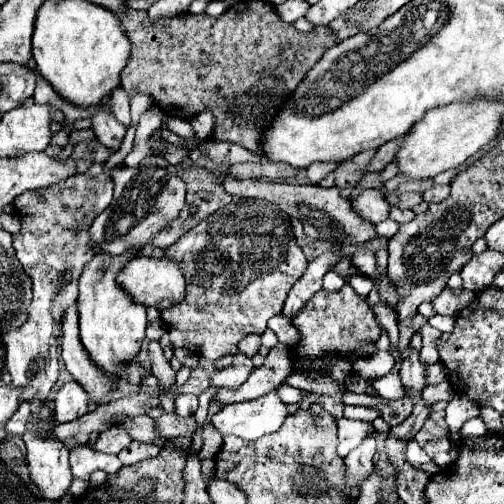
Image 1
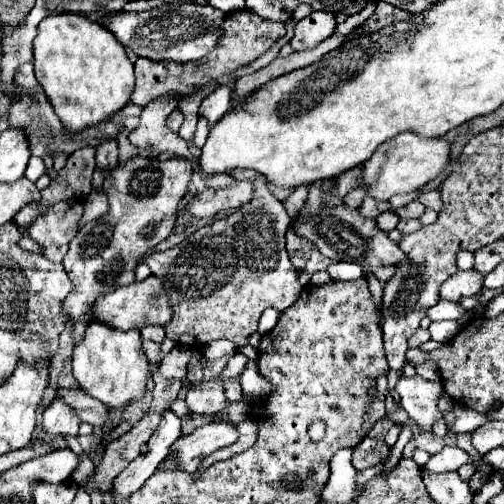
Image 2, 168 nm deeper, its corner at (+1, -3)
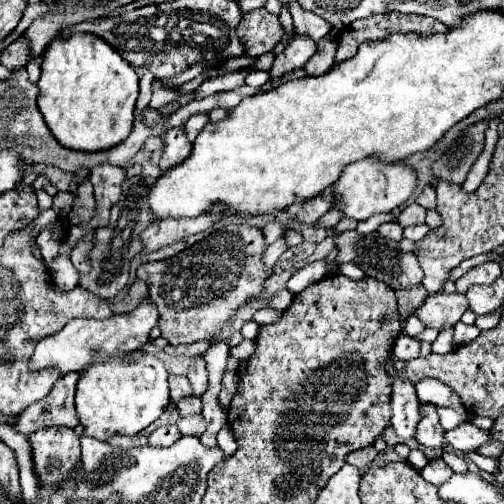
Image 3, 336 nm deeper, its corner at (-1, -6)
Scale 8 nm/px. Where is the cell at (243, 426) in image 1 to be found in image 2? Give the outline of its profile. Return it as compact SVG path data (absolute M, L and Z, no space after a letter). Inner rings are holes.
M214 421L214 423L208 423L204 427L198 427L196 431L192 431L192 435L186 435L186 437L180 437L174 445L172 445L172 451L170 453L176 453L176 459L182 463L182 469L188 471L188 473L194 473L198 463L208 457L210 453L214 453L216 449L220 447L228 447L232 445L234 441L238 439L238 427L236 423L230 423L230 421Z

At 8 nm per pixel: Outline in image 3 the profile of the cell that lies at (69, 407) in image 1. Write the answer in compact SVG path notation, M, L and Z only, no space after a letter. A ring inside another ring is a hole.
M50 426L28 436L34 474L48 488L62 488L80 462L80 438L72 428Z

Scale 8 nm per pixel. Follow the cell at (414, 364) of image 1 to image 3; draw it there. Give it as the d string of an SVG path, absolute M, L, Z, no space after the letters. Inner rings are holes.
M420 404L420 410L422 410L422 420L418 424L416 440L426 448L444 450L444 430L442 430L442 426L438 422L436 406Z

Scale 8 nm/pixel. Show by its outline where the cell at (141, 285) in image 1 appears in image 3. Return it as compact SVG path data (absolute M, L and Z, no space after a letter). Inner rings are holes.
M146 296L142 304L124 316L112 316L108 320L70 320L58 334L52 334L36 344L36 350L30 358L30 370L38 372L44 368L56 368L60 374L80 372L94 362L94 354L102 358L126 356L134 350L140 350L150 340L150 330L158 324L158 310Z

